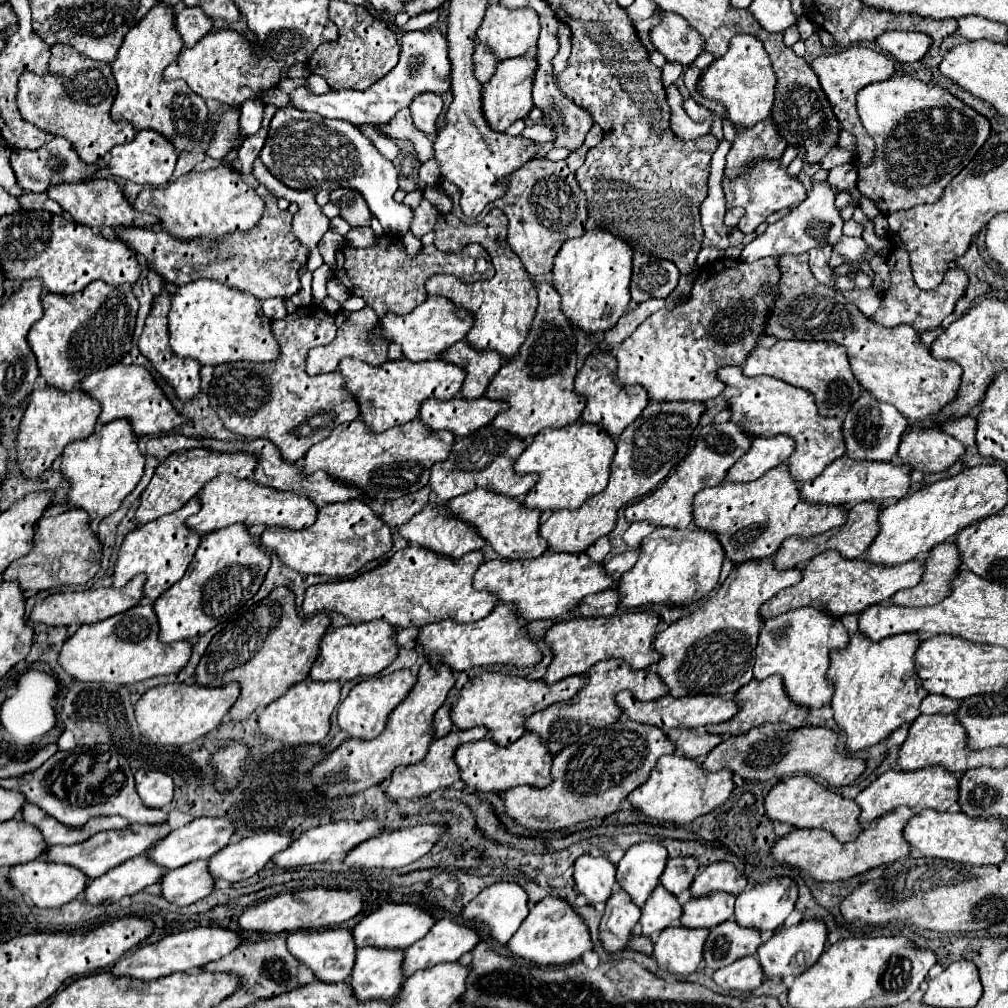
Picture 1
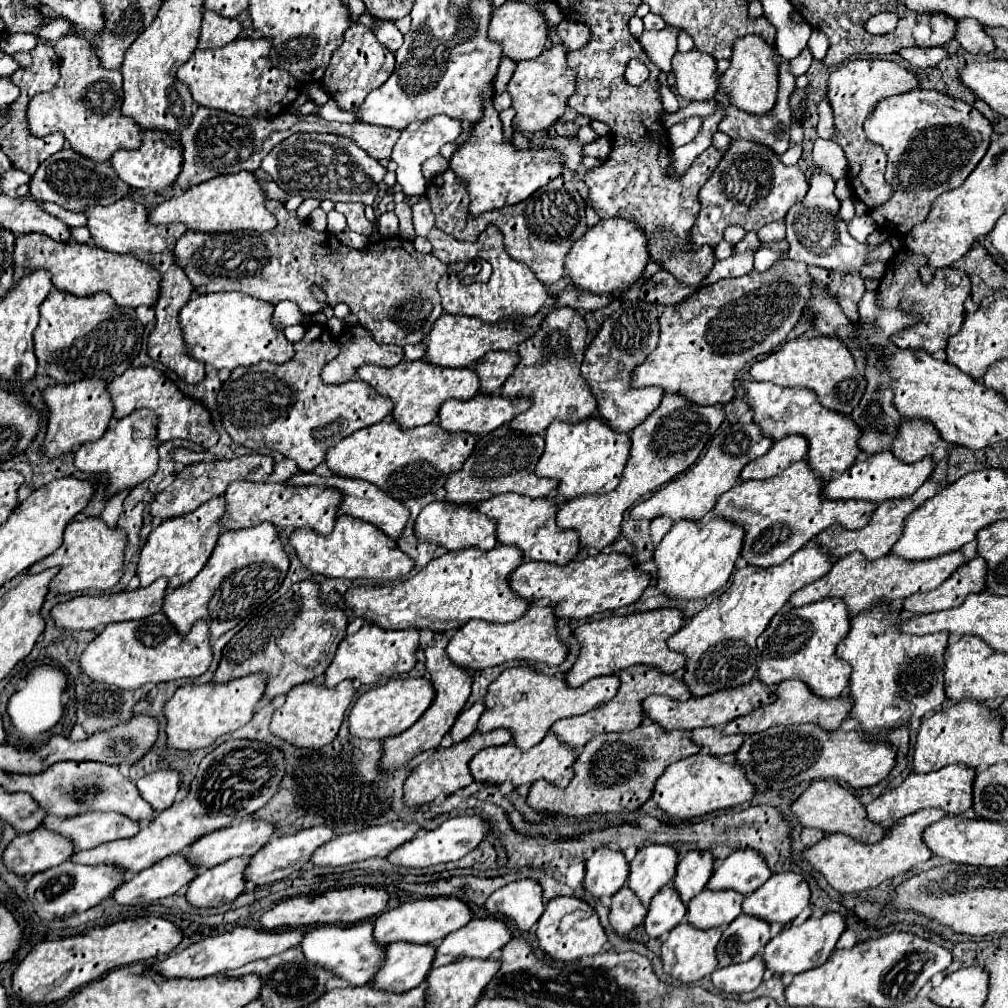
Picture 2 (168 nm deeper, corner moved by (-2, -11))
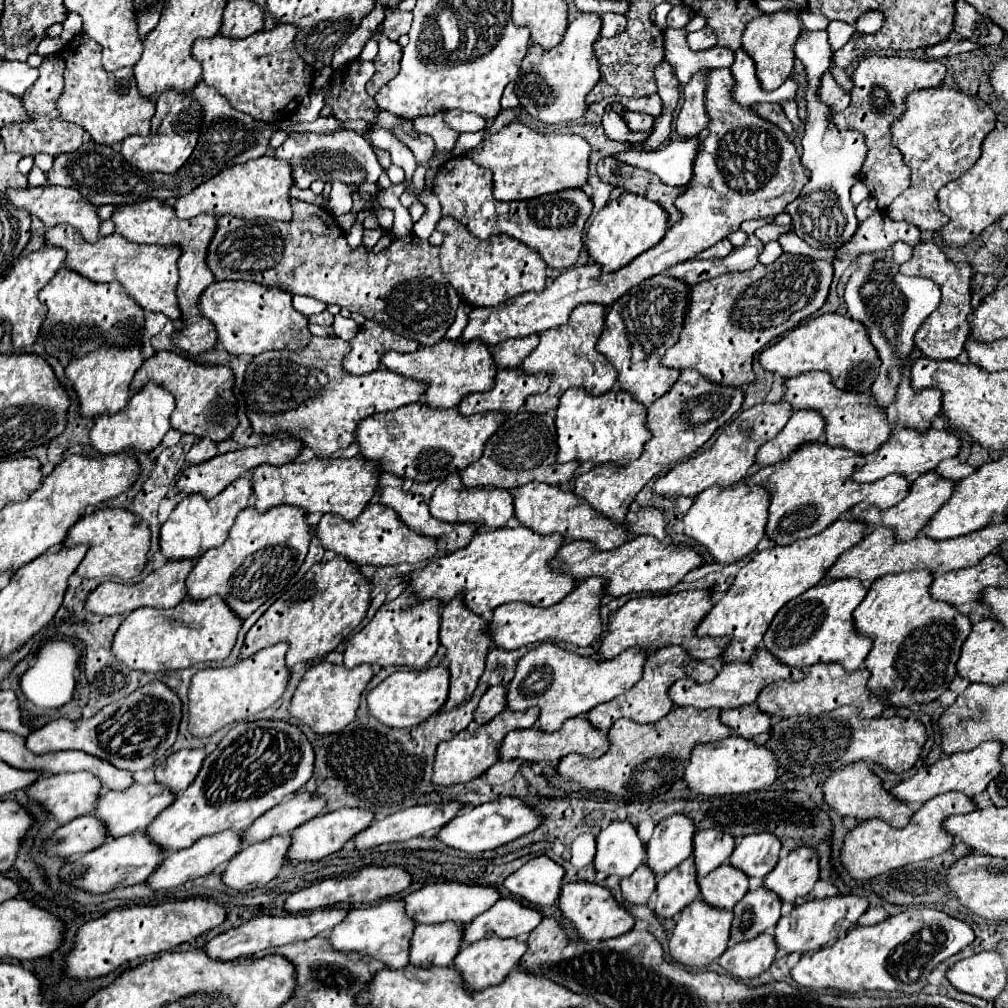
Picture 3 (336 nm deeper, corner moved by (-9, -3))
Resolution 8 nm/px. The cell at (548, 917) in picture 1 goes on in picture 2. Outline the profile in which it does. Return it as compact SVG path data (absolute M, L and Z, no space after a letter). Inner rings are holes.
M571 895L555 897L547 903L545 913L537 923L535 935L539 939L541 949L559 961L575 961L583 955L597 955L601 947L607 943L607 933L599 923L597 911L589 903Z

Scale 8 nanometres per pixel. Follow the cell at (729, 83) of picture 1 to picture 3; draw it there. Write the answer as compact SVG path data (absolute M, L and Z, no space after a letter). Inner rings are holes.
M780 11L780 13L764 13L756 17L752 23L746 25L744 29L744 51L752 57L756 65L756 77L760 81L760 87L764 91L774 91L778 89L790 75L792 75L792 65L794 65L794 41L800 35L802 25L796 13Z

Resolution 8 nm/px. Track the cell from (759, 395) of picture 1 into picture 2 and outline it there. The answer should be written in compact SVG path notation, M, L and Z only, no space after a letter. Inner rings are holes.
M743 381L743 389L751 409L755 411L753 421L761 425L767 437L781 439L785 435L803 435L809 441L809 465L819 479L829 481L831 477L845 473L859 457L861 449L857 445L857 437L861 437L861 429L857 429L851 415L843 415L833 409L821 407L813 391L801 387L787 389L773 383L757 381Z

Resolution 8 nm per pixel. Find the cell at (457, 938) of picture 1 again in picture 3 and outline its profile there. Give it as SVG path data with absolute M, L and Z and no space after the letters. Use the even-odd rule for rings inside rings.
M498 899L488 911L478 915L464 927L462 945L476 943L480 939L524 939L540 923L542 915L536 909L524 907L514 899Z

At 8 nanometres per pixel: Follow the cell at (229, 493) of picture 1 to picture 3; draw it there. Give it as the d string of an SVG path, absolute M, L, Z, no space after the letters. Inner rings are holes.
M360 455L352 459L334 459L334 457L314 457L306 463L286 463L282 467L260 465L252 471L252 491L254 491L254 509L266 513L276 505L294 505L304 513L334 513L344 521L356 519L362 509L376 493L378 469L368 465Z

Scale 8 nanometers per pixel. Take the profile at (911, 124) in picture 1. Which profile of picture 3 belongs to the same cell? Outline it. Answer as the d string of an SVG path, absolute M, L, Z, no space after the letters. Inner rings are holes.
M932 87L912 91L904 101L904 113L892 123L892 145L900 149L904 163L912 171L910 187L894 199L886 215L894 221L906 221L920 231L938 231L948 219L938 211L938 189L968 171L980 157L984 137L994 129L994 111L976 97L956 89Z

